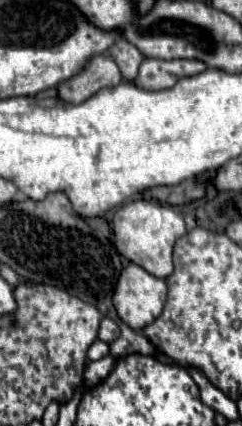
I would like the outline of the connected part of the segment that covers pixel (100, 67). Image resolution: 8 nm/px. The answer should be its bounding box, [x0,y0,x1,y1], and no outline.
[59,54,121,104]

